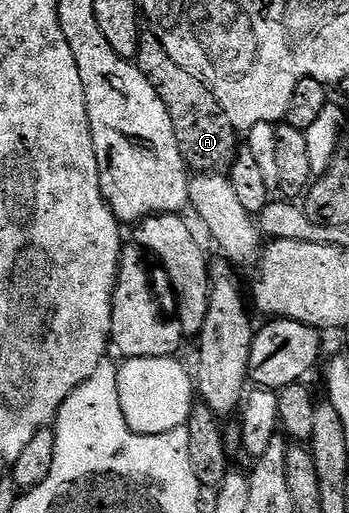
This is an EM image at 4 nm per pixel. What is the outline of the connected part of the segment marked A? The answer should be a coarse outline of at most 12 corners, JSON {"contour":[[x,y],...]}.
{"contour":[[149,30],[138,69],[198,174],[229,173],[240,133],[199,76]]}

